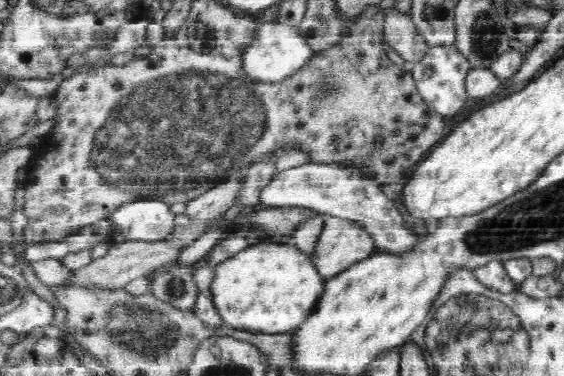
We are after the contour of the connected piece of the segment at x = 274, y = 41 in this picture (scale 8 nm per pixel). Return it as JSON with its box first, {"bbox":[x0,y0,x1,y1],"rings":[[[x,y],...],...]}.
{"bbox":[240,23,312,84],"rings":[[[258,23],[252,30],[251,40],[243,49],[240,56],[240,64],[243,75],[252,83],[274,84],[281,83],[284,80],[300,72],[312,55],[312,50],[304,41],[299,29],[286,23]]]}

